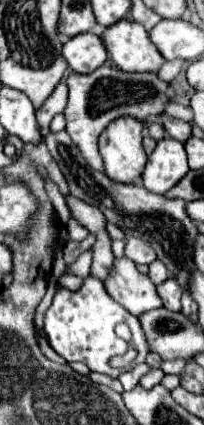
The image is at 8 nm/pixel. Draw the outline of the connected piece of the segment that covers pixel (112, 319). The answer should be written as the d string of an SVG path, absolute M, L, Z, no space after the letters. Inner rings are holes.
M92 274L86 276L86 280L78 292L70 292L66 288L56 288L52 306L46 312L46 322L50 322L50 330L44 330L44 334L50 342L50 346L66 362L84 362L90 370L100 372L100 374L108 374L112 378L118 378L124 372L120 368L108 366L108 360L112 356L122 356L128 352L130 346L134 346L138 354L136 354L136 360L132 362L132 366L136 366L136 364L142 364L150 352L142 324L138 322L138 318L132 318L132 314L128 314L128 310L124 310L120 304L116 304L108 296L104 282L100 278L94 278ZM118 322L126 322L128 328L132 330L130 342L126 342L114 334L114 326Z

